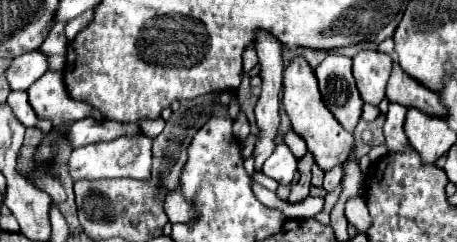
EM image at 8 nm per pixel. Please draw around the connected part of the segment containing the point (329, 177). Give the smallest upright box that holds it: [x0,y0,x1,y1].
[323,167,342,193]

